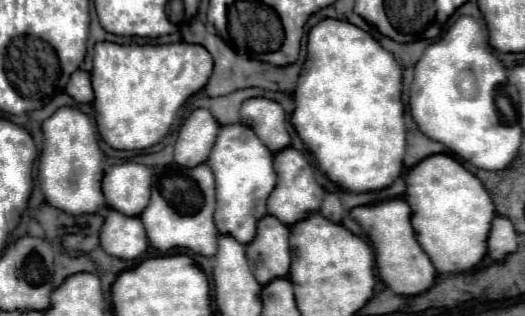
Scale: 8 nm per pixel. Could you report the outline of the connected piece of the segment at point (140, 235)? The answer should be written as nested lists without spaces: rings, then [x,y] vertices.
[[[114,209],[106,215],[100,231],[102,249],[118,259],[138,259],[148,249],[146,231],[140,217],[126,217]]]

